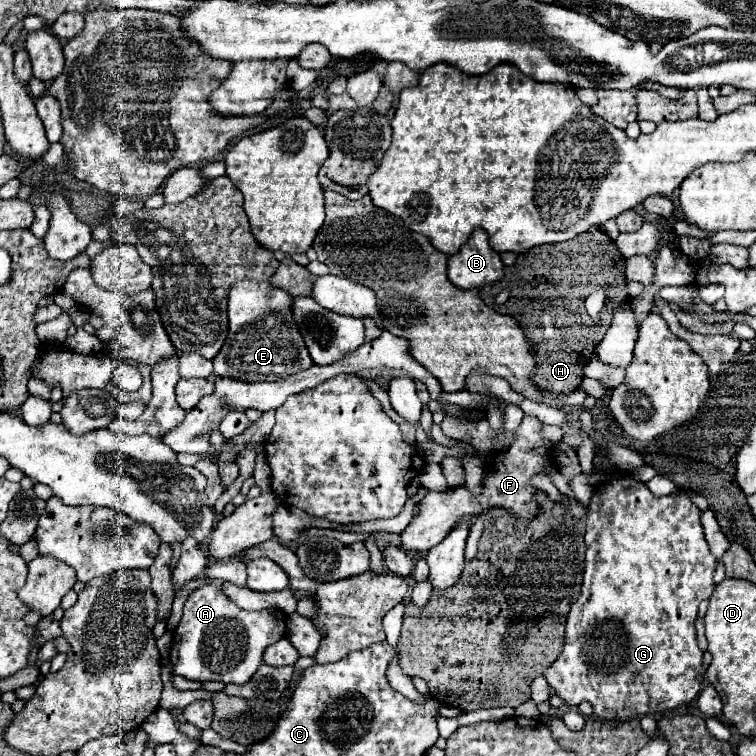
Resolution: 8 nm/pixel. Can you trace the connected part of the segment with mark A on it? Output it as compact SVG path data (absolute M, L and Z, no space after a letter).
M206 584L194 590L184 604L184 616L178 624L178 632L174 632L174 656L176 658L174 658L172 670L178 676L184 676L188 680L198 680L198 682L216 680L224 684L246 684L258 670L264 648L284 638L284 634L286 634L286 614L280 612L278 608L258 610L258 612L240 610L224 596L220 586Z

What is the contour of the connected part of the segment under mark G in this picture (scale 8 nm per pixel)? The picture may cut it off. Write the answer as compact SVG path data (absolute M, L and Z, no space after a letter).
M620 476L612 482L600 484L594 488L594 496L590 500L590 510L588 510L588 522L586 522L586 572L584 572L584 582L582 582L582 592L578 600L572 604L566 620L566 638L564 646L560 650L560 658L554 660L554 664L544 672L544 678L548 684L554 688L554 692L568 704L580 704L580 702L590 702L594 706L594 714L602 720L626 720L626 718L636 718L648 712L666 712L672 708L678 708L682 704L690 704L698 692L702 690L702 684L696 684L698 670L702 666L702 650L696 644L696 614L698 614L698 604L702 600L708 600L712 590L714 590L714 568L716 568L716 558L708 550L708 544L704 540L704 530L700 524L700 508L692 502L692 492L690 490L678 490L668 496L654 496L648 486L634 476Z

